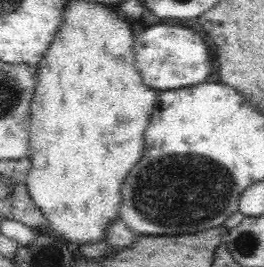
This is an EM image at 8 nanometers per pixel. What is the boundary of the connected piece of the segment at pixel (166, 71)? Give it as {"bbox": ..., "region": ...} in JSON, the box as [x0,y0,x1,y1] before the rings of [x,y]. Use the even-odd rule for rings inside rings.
{"bbox":[134,23,212,91],"region":[[[163,23],[154,24],[148,27],[148,29],[144,29],[144,33],[140,33],[140,35],[138,35],[138,29],[136,29],[136,37],[134,38],[134,69],[138,70],[144,85],[150,89],[172,91],[172,89],[192,87],[192,85],[204,83],[212,71],[212,59],[210,58],[210,51],[208,51],[209,46],[204,43],[206,39],[200,37],[196,31],[192,31],[192,29],[188,29],[188,27]]]}

